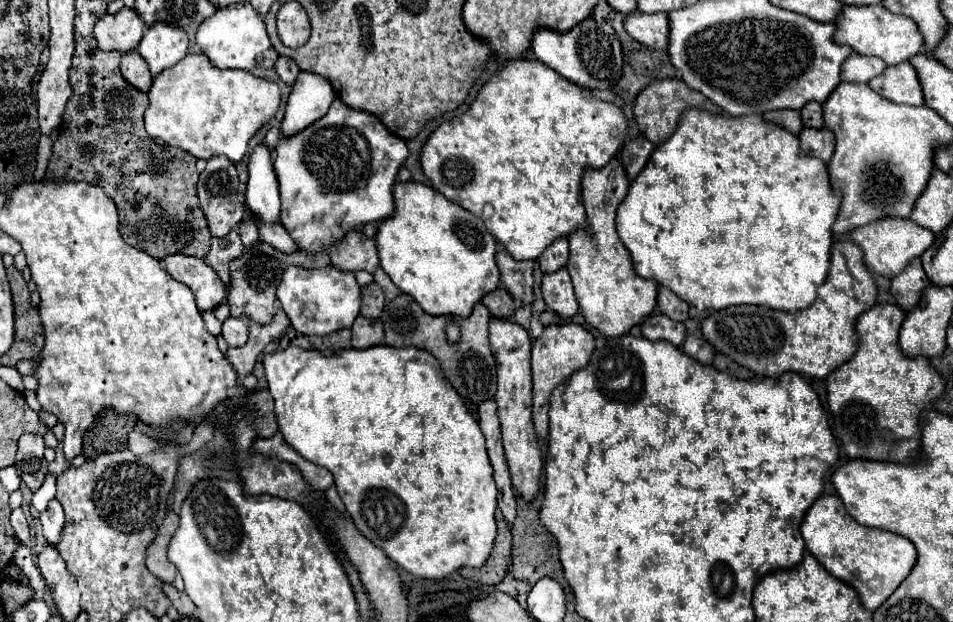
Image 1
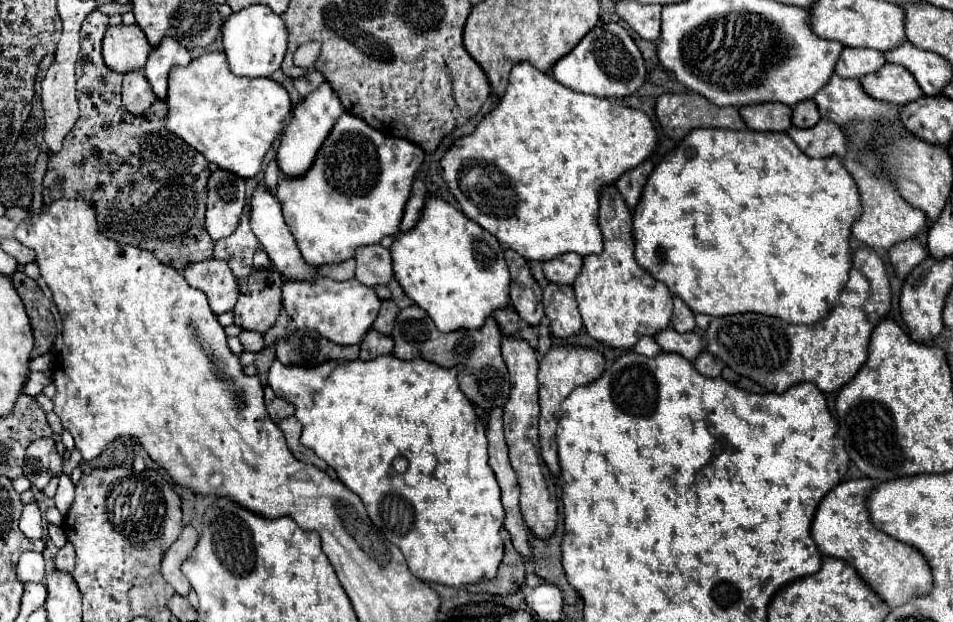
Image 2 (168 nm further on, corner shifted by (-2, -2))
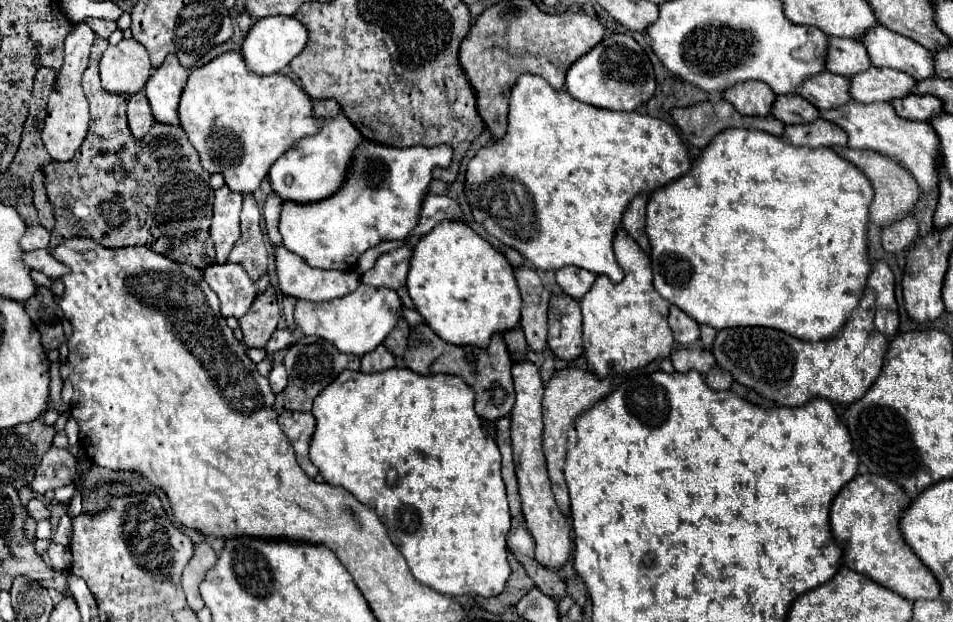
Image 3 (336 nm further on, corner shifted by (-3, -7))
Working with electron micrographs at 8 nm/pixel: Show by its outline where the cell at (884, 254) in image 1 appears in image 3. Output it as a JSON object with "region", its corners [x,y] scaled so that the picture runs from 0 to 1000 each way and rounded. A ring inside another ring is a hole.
{"region":[[[891,235],[885,238],[874,238],[880,251],[885,251],[887,257],[895,260],[899,270],[903,270],[908,277],[908,283],[914,289],[916,302],[918,302],[918,318],[914,325],[914,357],[929,367],[931,360],[943,354],[948,344],[958,341],[960,338],[960,325],[964,318],[964,299],[960,296],[960,289],[956,289],[956,277],[948,277],[948,270],[943,270],[943,264],[939,264],[937,257],[931,257],[931,251],[922,251],[922,244],[897,244]]]}

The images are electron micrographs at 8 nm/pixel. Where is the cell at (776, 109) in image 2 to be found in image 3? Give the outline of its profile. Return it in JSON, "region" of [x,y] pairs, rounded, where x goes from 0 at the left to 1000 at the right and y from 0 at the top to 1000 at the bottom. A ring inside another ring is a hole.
{"region":[[[784,129],[782,135],[771,135],[765,148],[759,148],[759,158],[771,170],[773,180],[782,186],[805,186],[813,164],[813,151],[801,132]]]}

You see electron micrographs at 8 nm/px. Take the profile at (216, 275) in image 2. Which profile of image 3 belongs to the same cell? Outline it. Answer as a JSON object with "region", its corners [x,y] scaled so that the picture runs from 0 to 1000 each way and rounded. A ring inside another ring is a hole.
{"region":[[[224,424],[215,431],[215,450],[228,469],[236,511],[244,508],[251,514],[268,486],[268,453],[251,424]]]}

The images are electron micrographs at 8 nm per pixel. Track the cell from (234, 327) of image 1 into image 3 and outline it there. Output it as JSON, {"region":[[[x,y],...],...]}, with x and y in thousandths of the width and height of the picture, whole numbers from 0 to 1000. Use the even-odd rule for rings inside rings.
{"region":[[[299,527],[299,531],[289,531],[286,540],[284,540],[284,547],[282,547],[282,553],[278,556],[278,563],[280,563],[280,569],[286,569],[286,566],[291,566],[291,563],[303,559],[303,553],[307,553],[307,550],[310,550],[307,531],[303,531],[303,527]]]}

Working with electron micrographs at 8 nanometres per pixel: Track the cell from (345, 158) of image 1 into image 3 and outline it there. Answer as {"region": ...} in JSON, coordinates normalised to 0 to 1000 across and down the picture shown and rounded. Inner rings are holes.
{"region":[[[385,228],[377,238],[368,270],[362,299],[349,312],[343,322],[328,325],[328,328],[305,328],[297,325],[295,338],[295,354],[293,354],[293,373],[297,379],[297,392],[301,402],[307,408],[316,412],[324,428],[328,431],[349,431],[349,434],[368,434],[377,412],[396,395],[398,389],[404,386],[425,386],[433,373],[440,354],[442,328],[450,309],[452,296],[452,273],[456,267],[471,270],[475,257],[475,238],[461,232],[454,238],[446,235],[431,235],[431,238],[410,238],[410,235],[400,235]]]}

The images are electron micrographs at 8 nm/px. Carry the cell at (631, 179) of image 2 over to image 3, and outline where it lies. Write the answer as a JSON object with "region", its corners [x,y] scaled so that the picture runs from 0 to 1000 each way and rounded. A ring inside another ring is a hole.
{"region":[[[673,312],[658,334],[658,341],[654,347],[654,370],[658,370],[658,376],[662,376],[662,383],[673,395],[675,405],[683,408],[683,392],[681,392],[679,373],[677,373],[677,350],[679,350],[677,334],[679,334],[679,312]]]}

